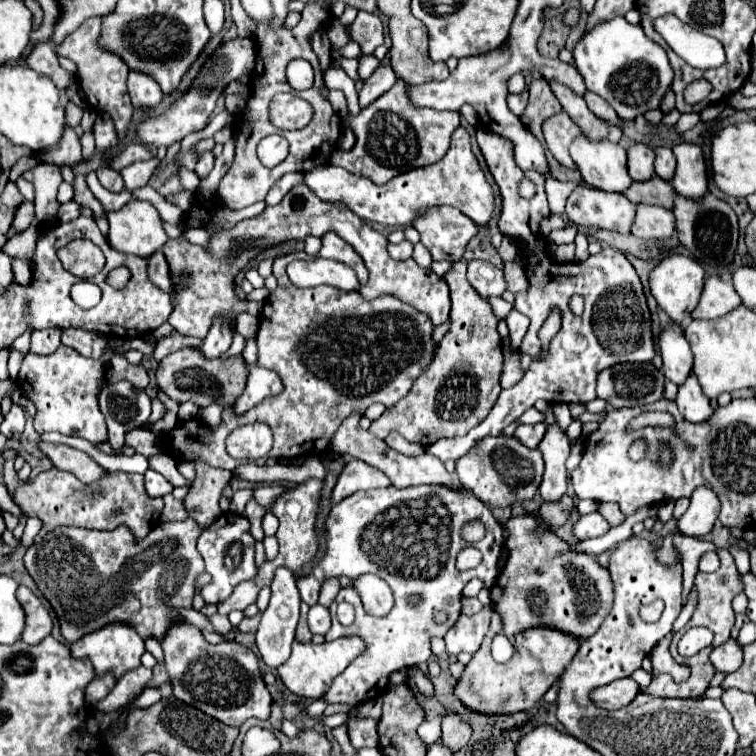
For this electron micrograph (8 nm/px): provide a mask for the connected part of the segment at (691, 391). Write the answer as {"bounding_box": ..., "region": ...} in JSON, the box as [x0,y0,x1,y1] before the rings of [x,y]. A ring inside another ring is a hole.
{"bounding_box":[675,375,713,423],"region":[[[689,375],[689,379],[685,379],[685,383],[679,387],[675,401],[677,401],[677,407],[683,413],[683,417],[693,423],[705,421],[713,413],[709,399],[703,395],[701,385],[697,383],[695,375]]]}

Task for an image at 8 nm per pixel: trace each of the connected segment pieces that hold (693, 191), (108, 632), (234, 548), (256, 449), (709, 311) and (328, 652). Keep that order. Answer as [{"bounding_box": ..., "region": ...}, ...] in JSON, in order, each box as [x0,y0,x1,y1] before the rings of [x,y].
[{"bounding_box":[671,143,707,199],"region":[[[677,143],[671,145],[671,149],[677,159],[677,171],[671,179],[675,191],[691,199],[701,199],[707,193],[707,167],[701,147],[693,143]]]},{"bounding_box":[71,623,145,679],"region":[[[111,623],[111,625],[103,627],[101,631],[95,631],[93,635],[85,635],[81,641],[71,645],[73,657],[89,659],[93,663],[93,667],[103,667],[97,671],[97,677],[105,675],[105,673],[113,673],[115,679],[121,679],[127,671],[133,671],[141,665],[143,653],[145,653],[143,639],[129,625],[123,625],[123,623]]]},{"bounding_box":[197,513,257,605],"region":[[[225,513],[221,517],[215,519],[213,525],[209,525],[199,541],[197,541],[197,551],[201,553],[203,561],[205,561],[205,569],[207,573],[211,573],[213,581],[203,587],[199,593],[203,597],[203,601],[209,605],[217,605],[221,601],[225,601],[233,589],[247,579],[253,579],[257,575],[257,565],[253,559],[253,547],[255,547],[255,539],[249,531],[249,519],[245,515],[235,515],[235,513]]]},{"bounding_box":[227,421,273,461],"region":[[[261,421],[241,425],[233,429],[227,437],[227,453],[233,459],[241,461],[253,461],[265,457],[271,451],[271,445],[273,445],[273,433],[269,425]]]},{"bounding_box":[691,275,741,319],"region":[[[711,275],[705,279],[699,305],[697,309],[693,309],[691,319],[717,319],[735,309],[737,305],[741,305],[741,299],[737,297],[733,285],[719,279],[717,275]]]},{"bounding_box":[277,637,365,699],"region":[[[349,637],[349,641],[337,639],[333,643],[321,643],[321,645],[315,645],[313,641],[309,643],[295,641],[291,657],[281,667],[277,667],[277,671],[281,669],[281,681],[291,693],[305,699],[319,699],[329,689],[331,679],[335,679],[349,665],[349,661],[361,655],[363,649],[365,649],[365,643],[359,637]]]}]

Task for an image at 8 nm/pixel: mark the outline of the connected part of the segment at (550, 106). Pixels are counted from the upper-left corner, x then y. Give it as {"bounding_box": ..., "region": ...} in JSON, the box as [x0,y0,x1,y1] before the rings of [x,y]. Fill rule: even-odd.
{"bounding_box":[521,79,563,145],"region":[[[537,79],[529,85],[529,105],[527,105],[527,111],[523,113],[521,121],[527,125],[527,129],[545,145],[545,139],[543,139],[543,131],[541,131],[541,125],[545,119],[553,117],[555,113],[563,111],[561,103],[557,101],[557,97],[551,93],[549,85],[545,79]]]}

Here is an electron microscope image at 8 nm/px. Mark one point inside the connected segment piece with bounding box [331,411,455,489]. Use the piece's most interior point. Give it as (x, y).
(403, 470)

